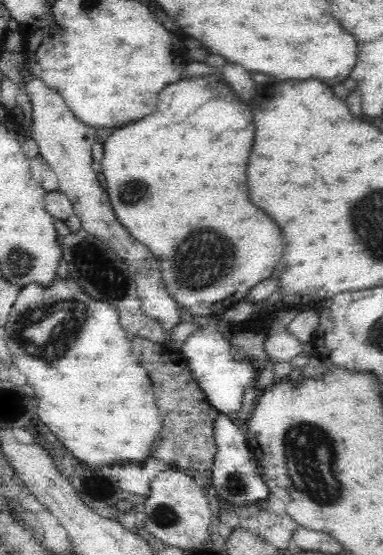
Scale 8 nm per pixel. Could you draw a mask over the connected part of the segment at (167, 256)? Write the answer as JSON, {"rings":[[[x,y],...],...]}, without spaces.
{"rings":[[[207,75],[207,77],[183,77],[175,83],[169,83],[159,91],[159,103],[155,111],[149,117],[143,117],[135,123],[129,123],[125,127],[116,130],[106,139],[104,143],[104,158],[102,159],[102,169],[107,180],[107,195],[110,199],[113,210],[117,214],[117,219],[129,232],[133,238],[137,238],[158,260],[166,290],[171,298],[178,304],[189,309],[189,314],[203,316],[222,315],[225,310],[231,308],[233,303],[241,301],[241,297],[248,293],[249,289],[257,285],[263,279],[271,278],[273,269],[277,267],[277,261],[283,255],[283,235],[279,225],[263,213],[259,207],[255,207],[249,201],[249,191],[245,189],[245,169],[247,169],[247,159],[251,155],[253,147],[253,137],[255,137],[255,123],[251,123],[251,109],[249,105],[241,103],[233,91],[229,91],[227,83],[219,77]]]}

